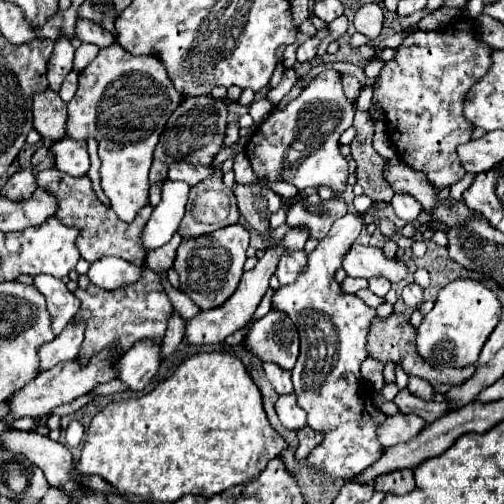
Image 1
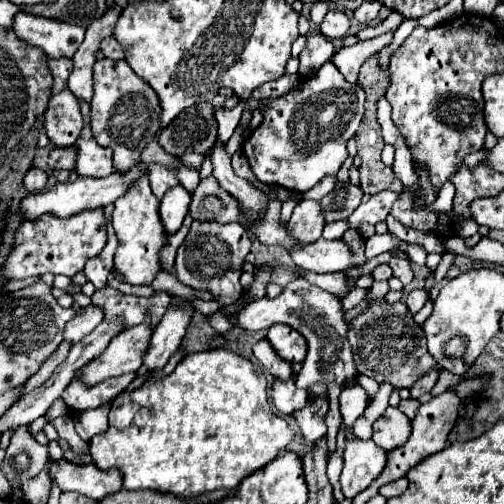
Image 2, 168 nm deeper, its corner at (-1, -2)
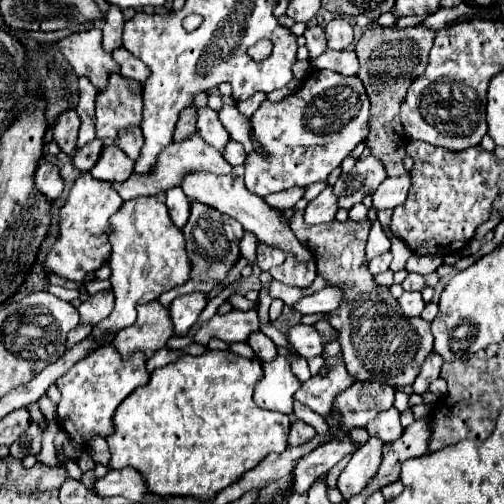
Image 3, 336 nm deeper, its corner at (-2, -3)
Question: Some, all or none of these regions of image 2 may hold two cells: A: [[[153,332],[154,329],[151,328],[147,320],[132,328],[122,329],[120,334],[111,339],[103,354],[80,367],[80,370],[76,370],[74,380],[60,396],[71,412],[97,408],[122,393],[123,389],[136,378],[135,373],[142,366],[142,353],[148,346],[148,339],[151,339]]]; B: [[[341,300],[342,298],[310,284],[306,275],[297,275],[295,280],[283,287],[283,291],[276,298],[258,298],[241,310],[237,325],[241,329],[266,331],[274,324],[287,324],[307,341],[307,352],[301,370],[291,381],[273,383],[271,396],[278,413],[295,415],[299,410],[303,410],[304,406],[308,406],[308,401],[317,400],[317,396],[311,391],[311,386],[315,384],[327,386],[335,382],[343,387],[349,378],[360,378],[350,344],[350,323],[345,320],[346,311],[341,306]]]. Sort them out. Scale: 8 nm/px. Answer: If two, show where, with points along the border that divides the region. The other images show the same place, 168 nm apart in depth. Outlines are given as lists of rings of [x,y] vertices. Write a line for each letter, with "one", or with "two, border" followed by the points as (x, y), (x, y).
A: two, border (134, 373), (107, 377), (94, 386), (74, 380)
B: two, border (294, 378), (294, 383), (305, 391), (308, 400)

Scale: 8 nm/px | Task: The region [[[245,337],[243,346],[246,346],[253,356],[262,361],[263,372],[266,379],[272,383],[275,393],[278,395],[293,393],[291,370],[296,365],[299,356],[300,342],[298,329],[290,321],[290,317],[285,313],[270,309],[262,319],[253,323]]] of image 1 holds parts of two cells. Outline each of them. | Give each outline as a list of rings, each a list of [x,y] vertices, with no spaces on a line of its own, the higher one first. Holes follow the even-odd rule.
[[[270,309],[262,319],[253,323],[245,337],[243,346],[259,360],[277,364],[288,371],[296,365],[299,332],[287,314]]]
[[[262,361],[263,372],[266,379],[272,383],[273,390],[278,395],[293,393],[291,371],[278,367],[277,364]]]

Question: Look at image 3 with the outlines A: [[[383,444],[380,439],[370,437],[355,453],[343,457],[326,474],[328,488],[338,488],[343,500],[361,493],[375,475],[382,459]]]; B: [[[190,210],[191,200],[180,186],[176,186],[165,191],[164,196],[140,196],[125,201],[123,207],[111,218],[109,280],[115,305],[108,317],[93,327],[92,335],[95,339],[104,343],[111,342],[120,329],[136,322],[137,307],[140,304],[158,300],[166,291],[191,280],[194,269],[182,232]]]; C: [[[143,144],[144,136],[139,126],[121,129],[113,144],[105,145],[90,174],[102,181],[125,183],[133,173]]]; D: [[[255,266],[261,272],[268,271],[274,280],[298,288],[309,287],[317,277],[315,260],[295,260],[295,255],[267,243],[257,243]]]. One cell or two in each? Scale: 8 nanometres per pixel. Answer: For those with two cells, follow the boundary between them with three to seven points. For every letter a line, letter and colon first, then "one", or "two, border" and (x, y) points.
A: two, border (352, 454), (337, 477), (337, 487)
B: two, border (164, 196), (164, 204), (169, 218), (181, 228)
C: two, border (113, 144), (124, 153), (135, 161)
D: one

